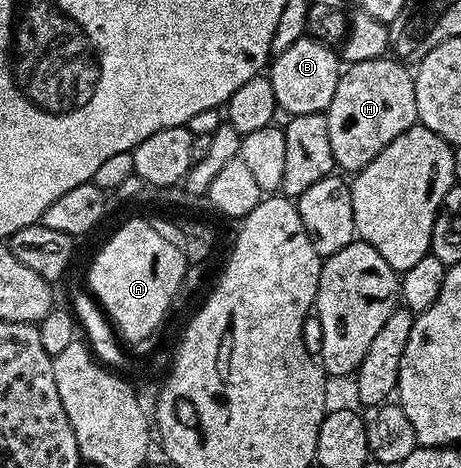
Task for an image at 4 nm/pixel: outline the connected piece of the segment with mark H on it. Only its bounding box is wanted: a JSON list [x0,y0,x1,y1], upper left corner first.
[325,56,419,172]

